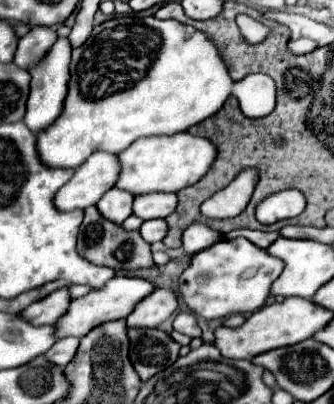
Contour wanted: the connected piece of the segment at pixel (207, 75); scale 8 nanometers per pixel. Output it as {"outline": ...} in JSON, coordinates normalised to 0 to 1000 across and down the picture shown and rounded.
{"outline":[[[359,40],[359,45],[335,45],[299,64],[281,64],[269,94],[240,114],[240,119],[222,119],[216,124],[216,158],[210,158],[210,208],[204,208],[204,238],[198,238],[198,252],[192,252],[192,272],[186,272],[186,287],[132,327],[114,332],[114,381],[120,381],[120,396],[138,406],[138,411],[156,411],[156,416],[228,416],[240,411],[246,401],[257,401],[257,391],[275,381],[275,376],[293,376],[293,371],[317,371],[317,376],[365,376],[377,371],[401,347],[413,342],[431,342],[431,337],[473,337],[473,332],[527,332],[527,327],[545,327],[545,322],[563,322],[569,312],[605,302],[611,292],[635,287],[641,277],[653,277],[665,267],[665,257],[701,233],[701,198],[689,198],[689,183],[683,183],[683,168],[647,119],[647,109],[605,79],[593,79],[587,69],[575,64],[557,64],[533,50],[473,50],[461,40]]]}

